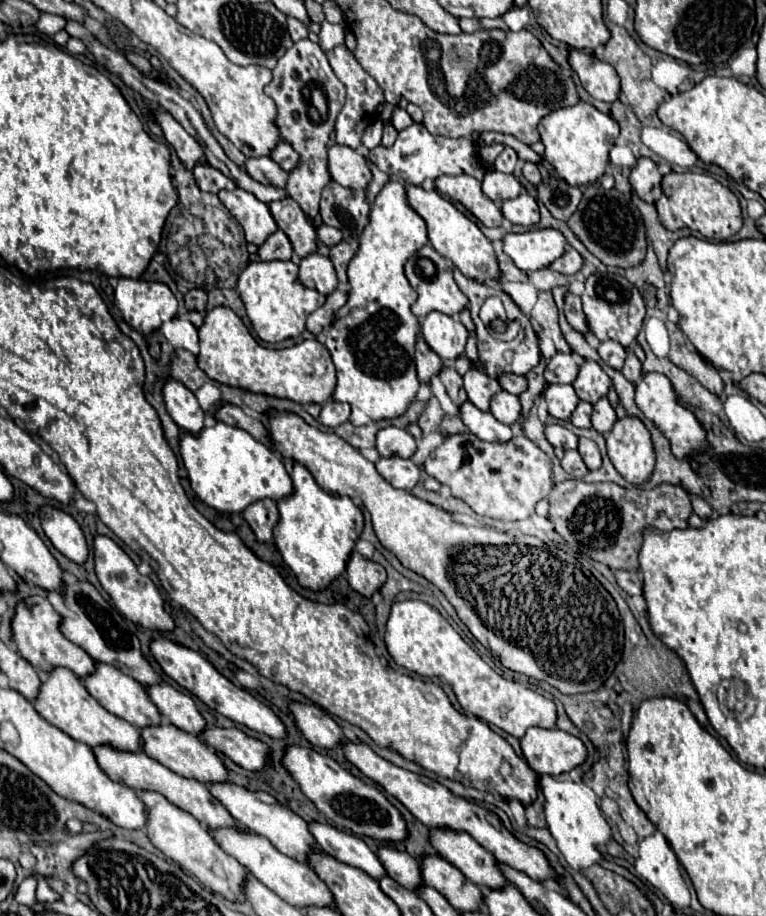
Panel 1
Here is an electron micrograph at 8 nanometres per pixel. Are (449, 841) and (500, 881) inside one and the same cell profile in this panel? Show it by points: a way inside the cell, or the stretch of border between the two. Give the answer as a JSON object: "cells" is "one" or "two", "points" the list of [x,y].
{"cells":"one","points":[[472,866]]}

